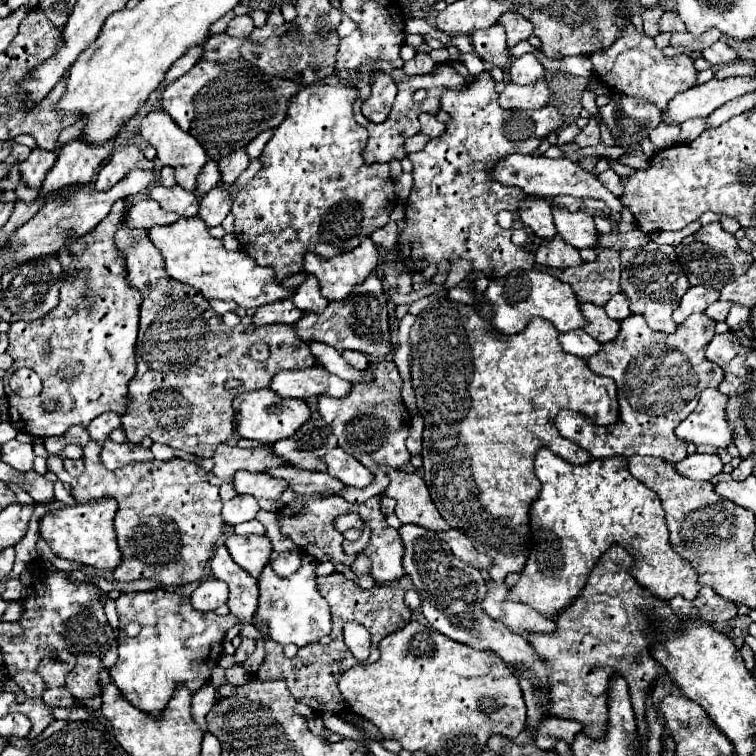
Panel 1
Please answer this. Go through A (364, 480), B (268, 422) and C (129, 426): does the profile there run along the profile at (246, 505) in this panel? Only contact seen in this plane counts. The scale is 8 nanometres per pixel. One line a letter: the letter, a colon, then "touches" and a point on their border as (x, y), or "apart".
A: apart
B: apart
C: apart

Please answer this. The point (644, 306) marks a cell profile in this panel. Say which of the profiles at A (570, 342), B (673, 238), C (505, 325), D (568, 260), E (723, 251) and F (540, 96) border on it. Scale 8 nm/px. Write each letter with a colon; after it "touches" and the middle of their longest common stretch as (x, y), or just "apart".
A: apart
B: touches (661, 243)
C: apart
D: apart
E: touches (682, 267)
F: apart

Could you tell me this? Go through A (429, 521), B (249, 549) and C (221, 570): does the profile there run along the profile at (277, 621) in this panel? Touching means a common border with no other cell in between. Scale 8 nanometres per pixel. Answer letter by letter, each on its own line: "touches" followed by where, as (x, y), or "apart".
A: apart
B: touches (262, 570)
C: touches (257, 601)

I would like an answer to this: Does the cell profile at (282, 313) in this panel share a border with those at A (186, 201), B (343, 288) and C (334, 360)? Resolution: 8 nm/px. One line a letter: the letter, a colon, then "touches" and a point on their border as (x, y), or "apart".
A: apart
B: apart
C: apart

